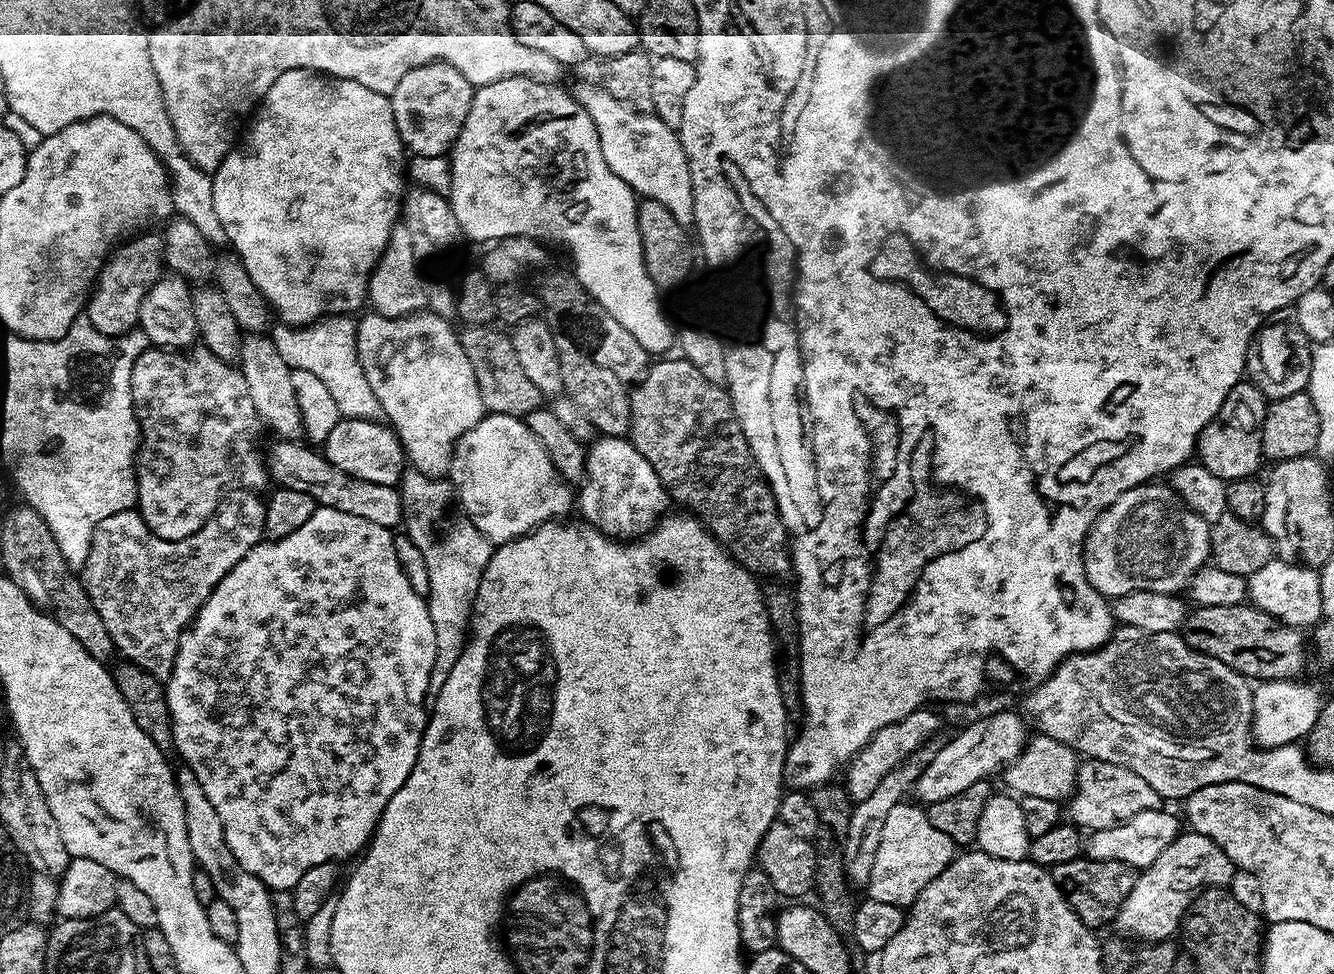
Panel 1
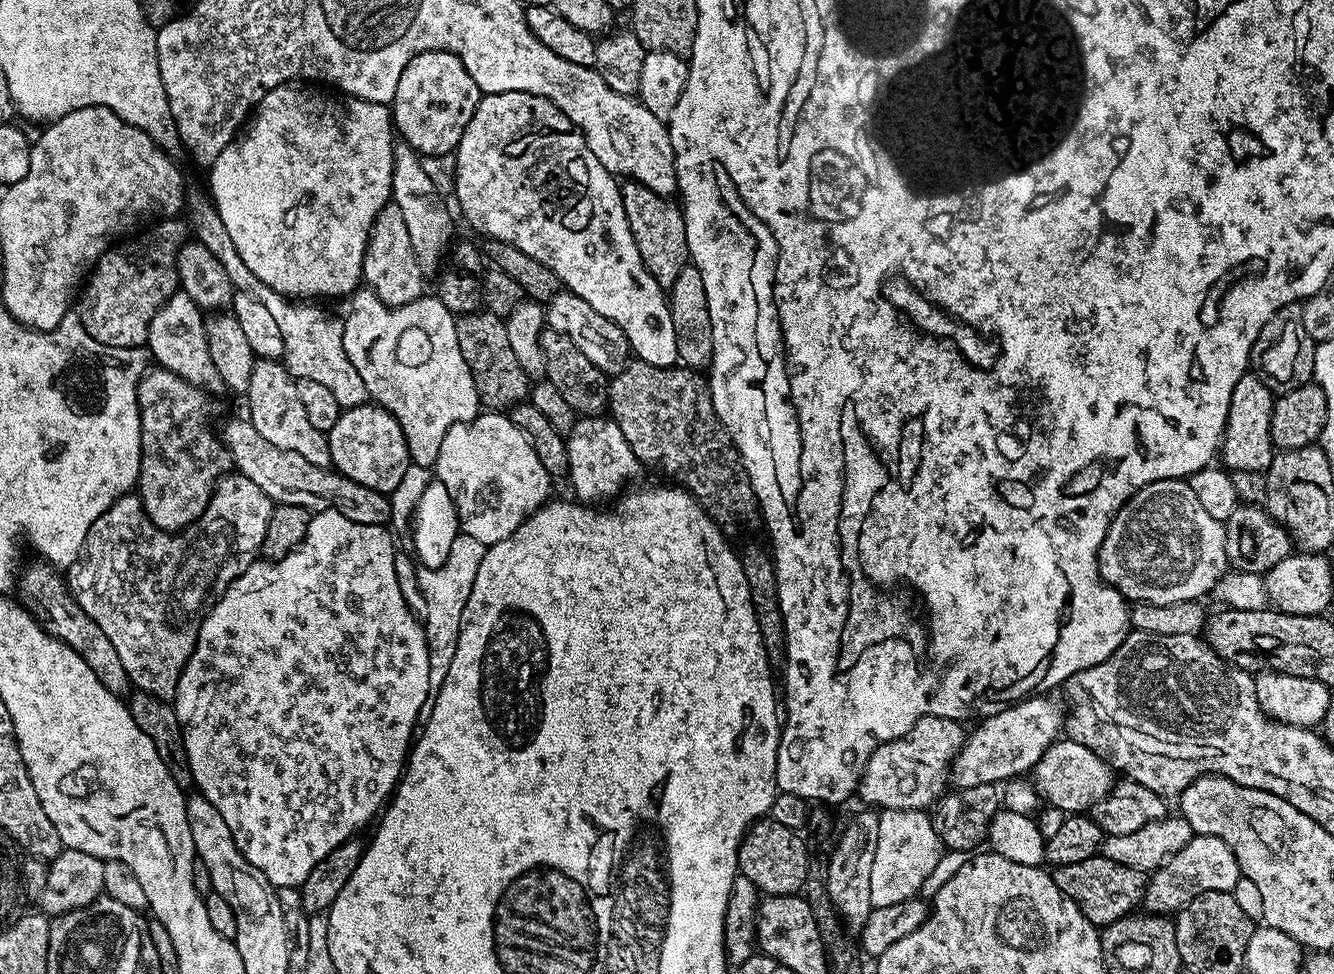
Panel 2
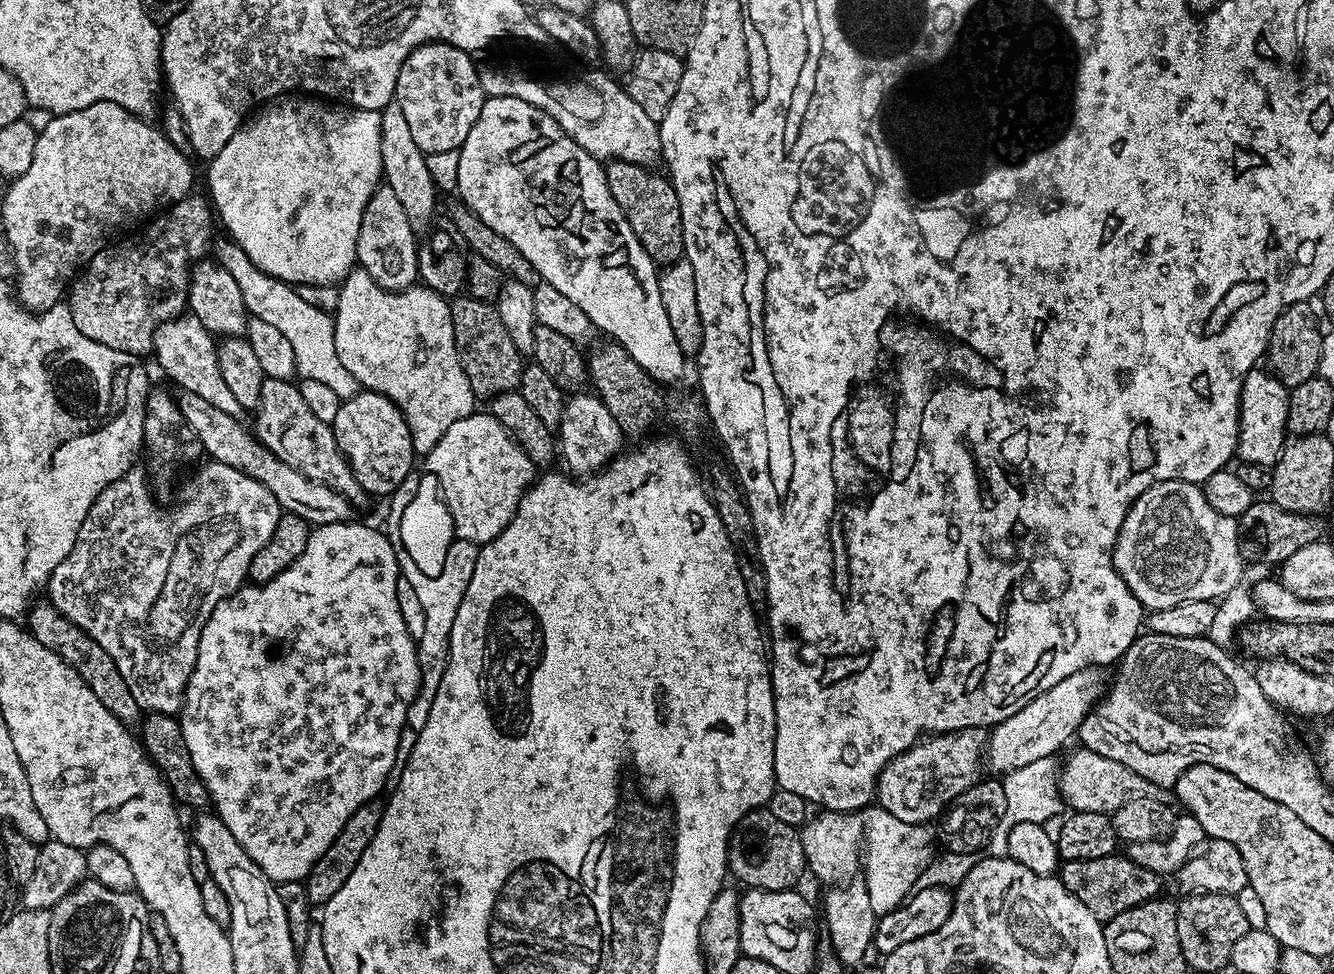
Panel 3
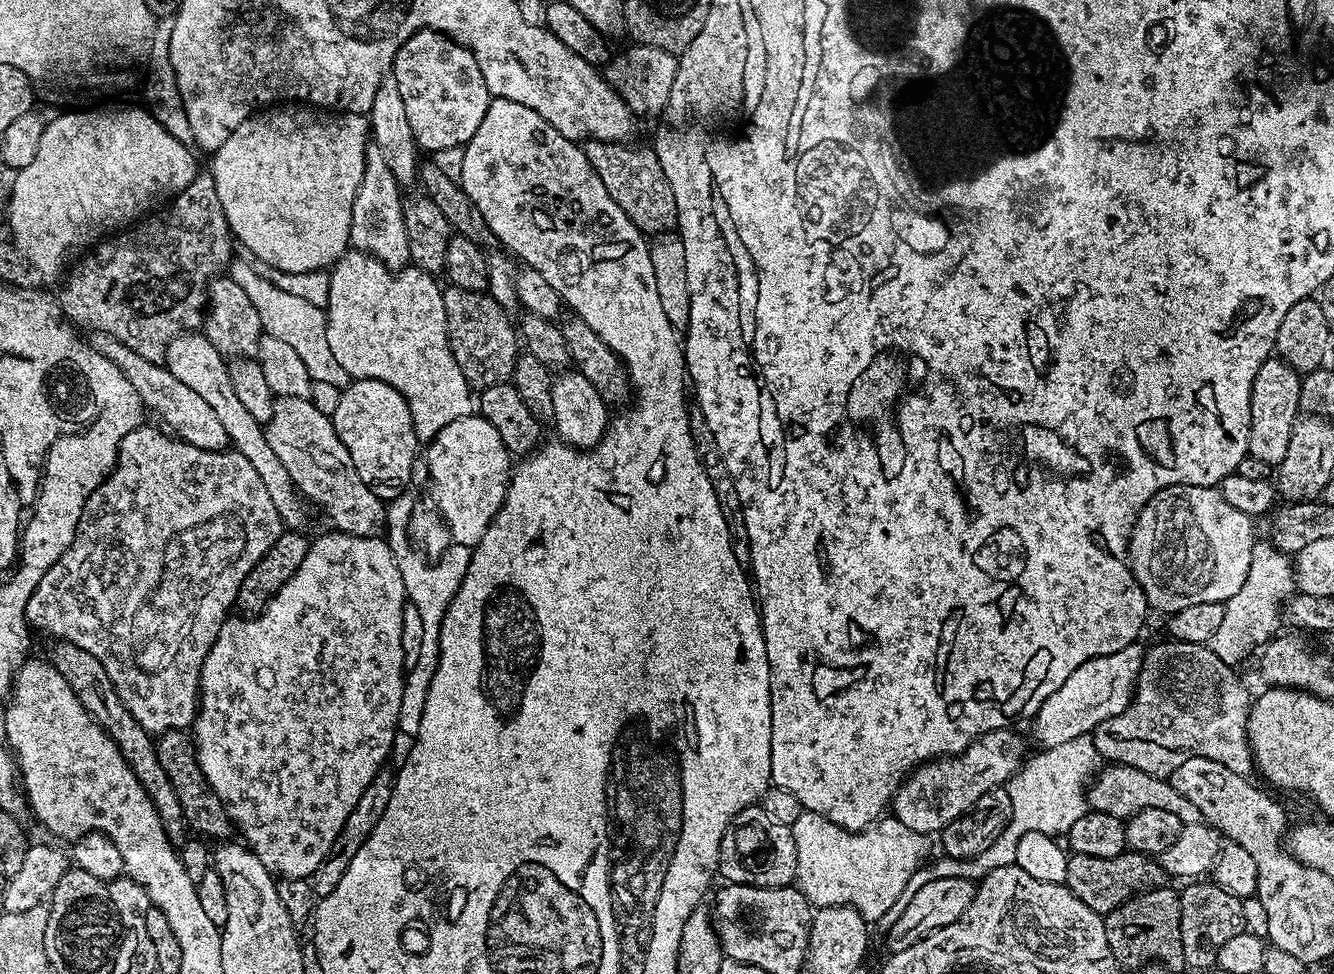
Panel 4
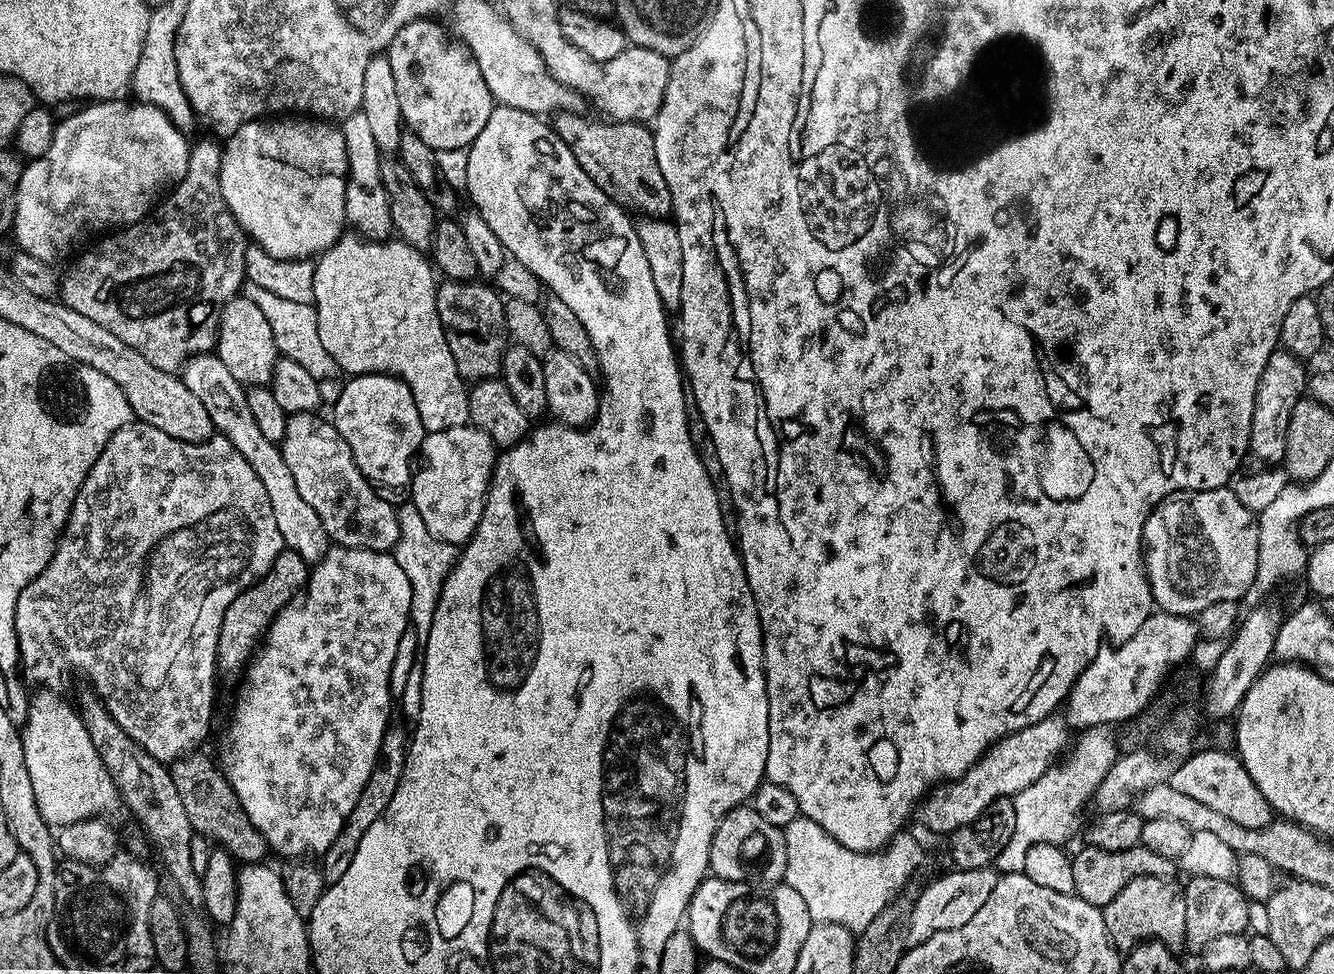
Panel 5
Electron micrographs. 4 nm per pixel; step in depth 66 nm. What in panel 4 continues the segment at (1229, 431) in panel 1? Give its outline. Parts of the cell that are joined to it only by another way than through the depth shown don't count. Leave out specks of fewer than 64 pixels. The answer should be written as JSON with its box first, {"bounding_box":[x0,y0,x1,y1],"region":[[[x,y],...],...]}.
{"bounding_box":[1248,358,1301,466],"region":[[[1270,358],[1258,366],[1258,374],[1252,383],[1250,398],[1250,438],[1248,455],[1262,458],[1262,462],[1279,466],[1286,458],[1286,449],[1290,443],[1290,430],[1294,430],[1300,411],[1301,373],[1295,372],[1286,361]]]}

